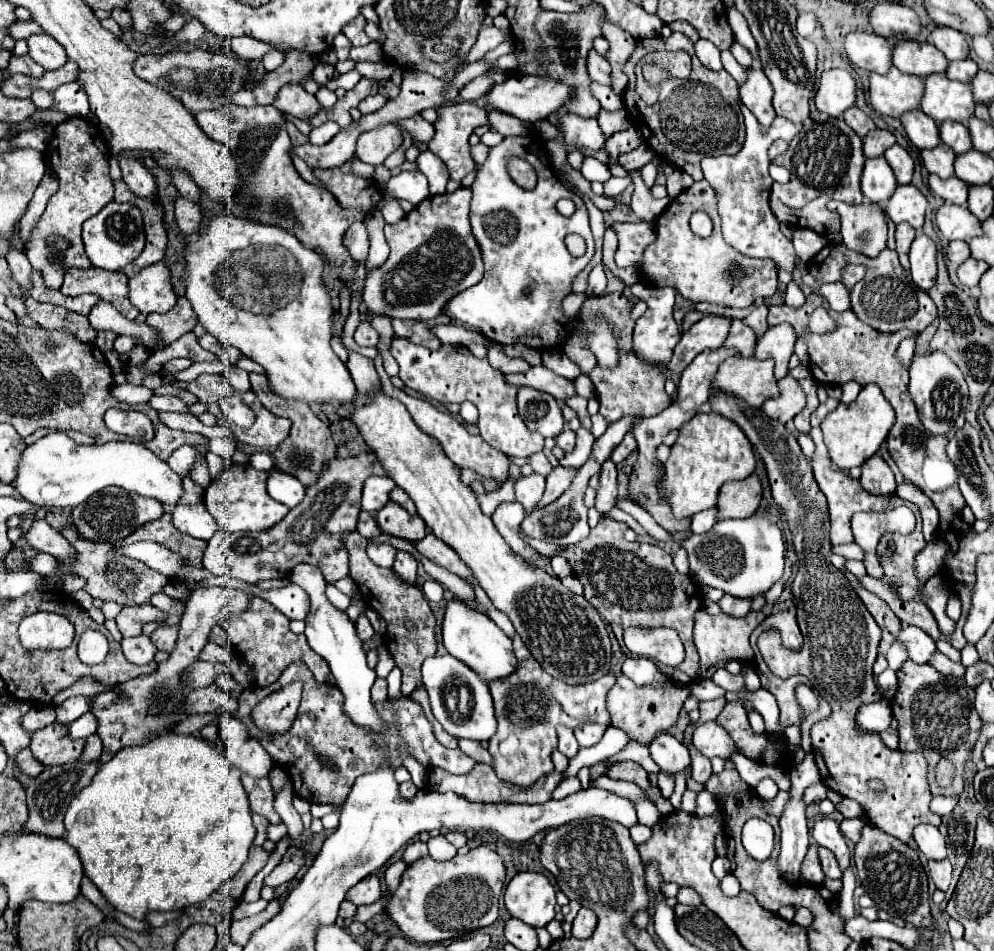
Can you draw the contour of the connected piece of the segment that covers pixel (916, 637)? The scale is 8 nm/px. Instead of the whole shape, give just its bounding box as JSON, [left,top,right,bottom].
[898,625,938,663]

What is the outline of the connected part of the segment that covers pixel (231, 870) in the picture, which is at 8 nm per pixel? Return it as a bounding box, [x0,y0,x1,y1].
[64,735,256,919]

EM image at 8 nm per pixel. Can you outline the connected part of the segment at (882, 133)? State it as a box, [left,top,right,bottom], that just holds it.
[864,129,896,157]

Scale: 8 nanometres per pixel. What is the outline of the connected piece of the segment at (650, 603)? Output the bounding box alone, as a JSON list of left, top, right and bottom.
[562,517,702,685]

